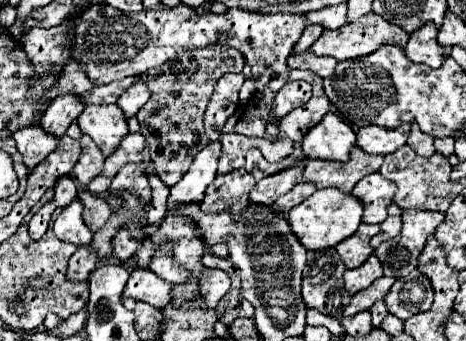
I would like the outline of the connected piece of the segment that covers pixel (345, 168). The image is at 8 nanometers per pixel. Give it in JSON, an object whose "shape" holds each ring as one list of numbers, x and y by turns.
{"shape":[[355,145,351,159,347,163,309,159,305,165,303,181,313,183,317,189,335,187,343,193,351,193,355,183,361,181,365,175,379,171,381,163,383,163,383,155,367,155]]}

